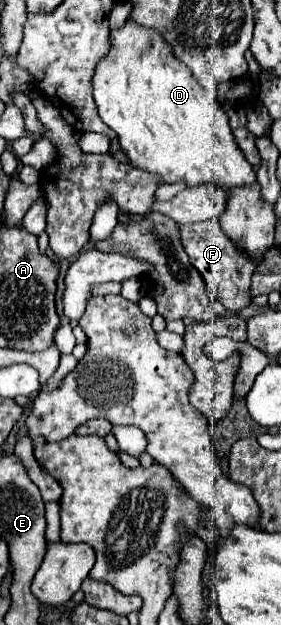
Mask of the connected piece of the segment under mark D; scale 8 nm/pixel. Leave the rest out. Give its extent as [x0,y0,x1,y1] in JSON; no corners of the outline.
[93,23,257,191]

